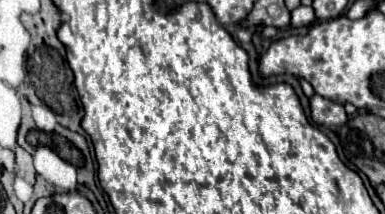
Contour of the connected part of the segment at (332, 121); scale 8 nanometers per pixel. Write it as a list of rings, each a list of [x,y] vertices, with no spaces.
[[[315,94],[311,98],[311,118],[315,124],[325,126],[325,128],[337,128],[347,122],[345,108],[329,98],[319,96],[319,94]]]

